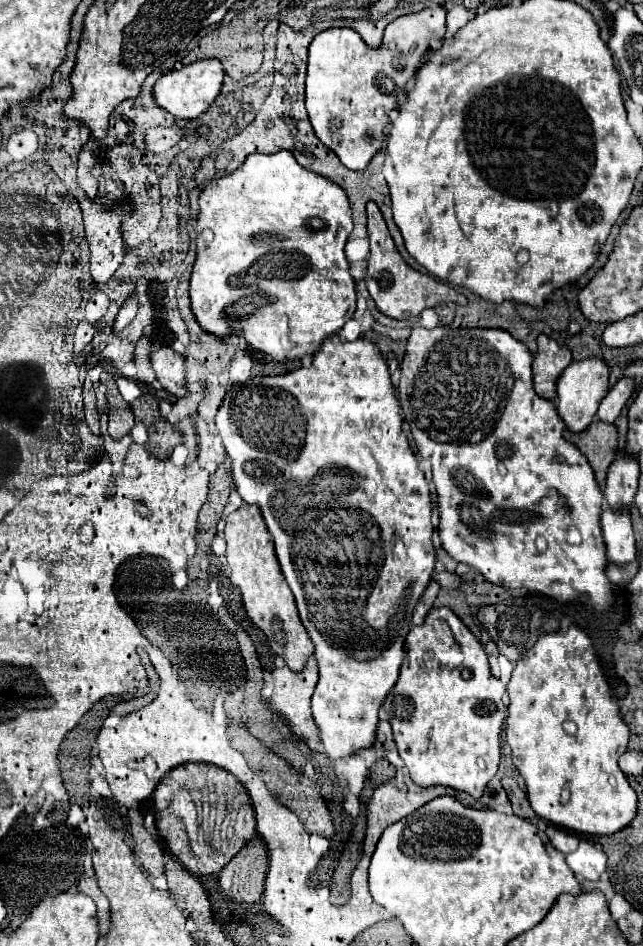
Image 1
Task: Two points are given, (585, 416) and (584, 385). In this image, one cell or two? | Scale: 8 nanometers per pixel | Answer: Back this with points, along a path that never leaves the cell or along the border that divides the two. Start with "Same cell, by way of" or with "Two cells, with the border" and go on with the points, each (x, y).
Same cell, by way of (589, 401)

